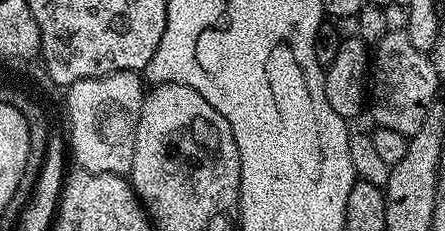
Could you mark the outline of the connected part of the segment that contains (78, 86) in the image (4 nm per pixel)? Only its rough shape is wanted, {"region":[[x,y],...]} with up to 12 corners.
{"region":[[144,80],[69,85],[70,148],[83,172],[126,176]]}

